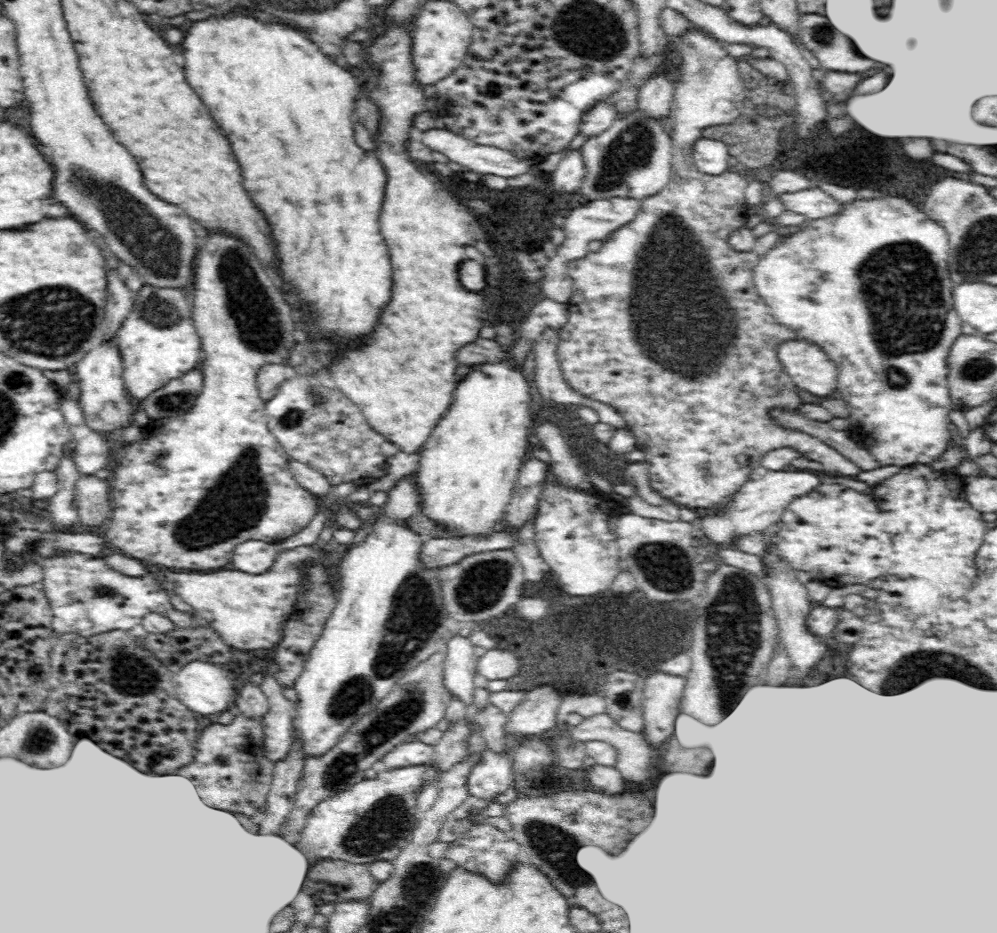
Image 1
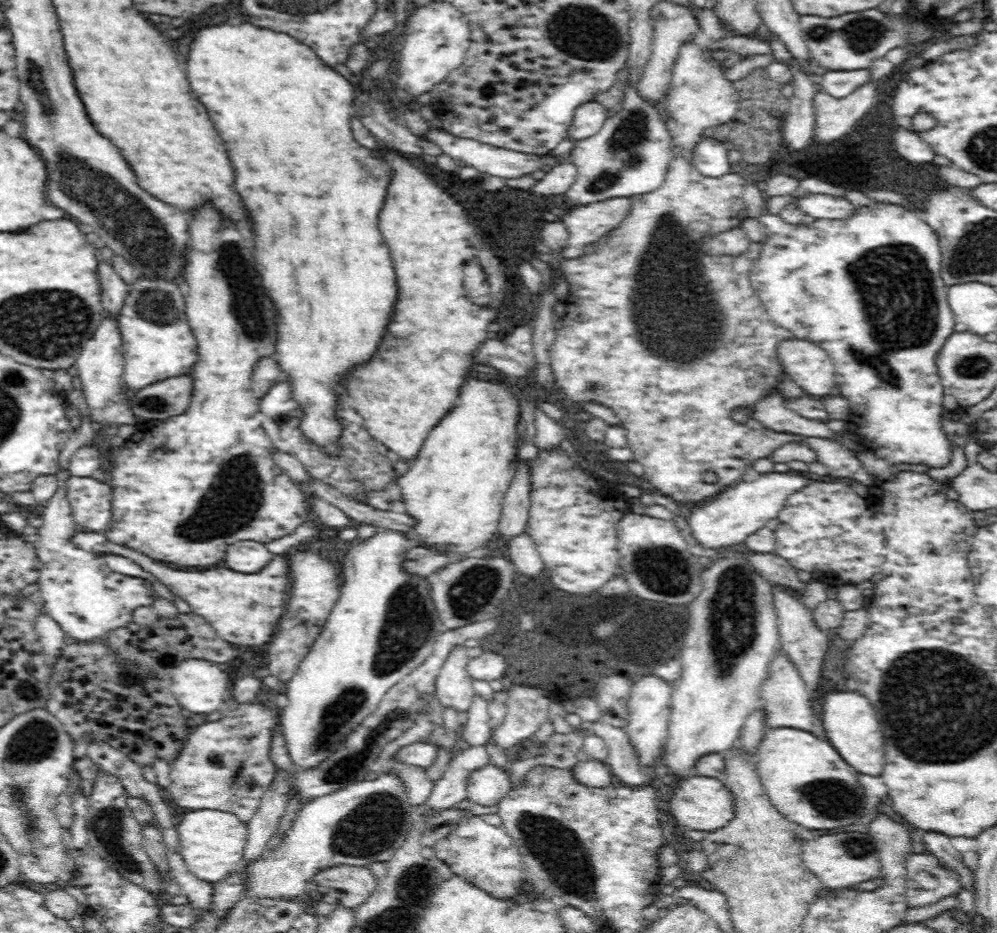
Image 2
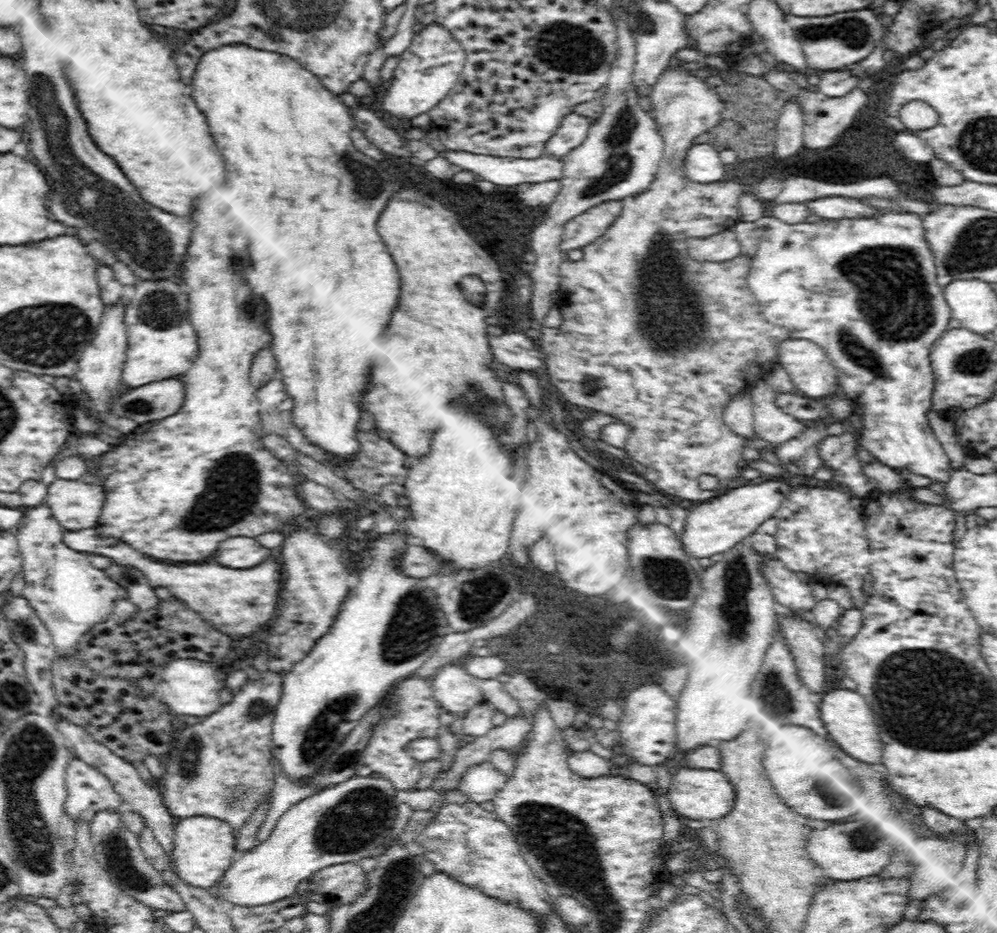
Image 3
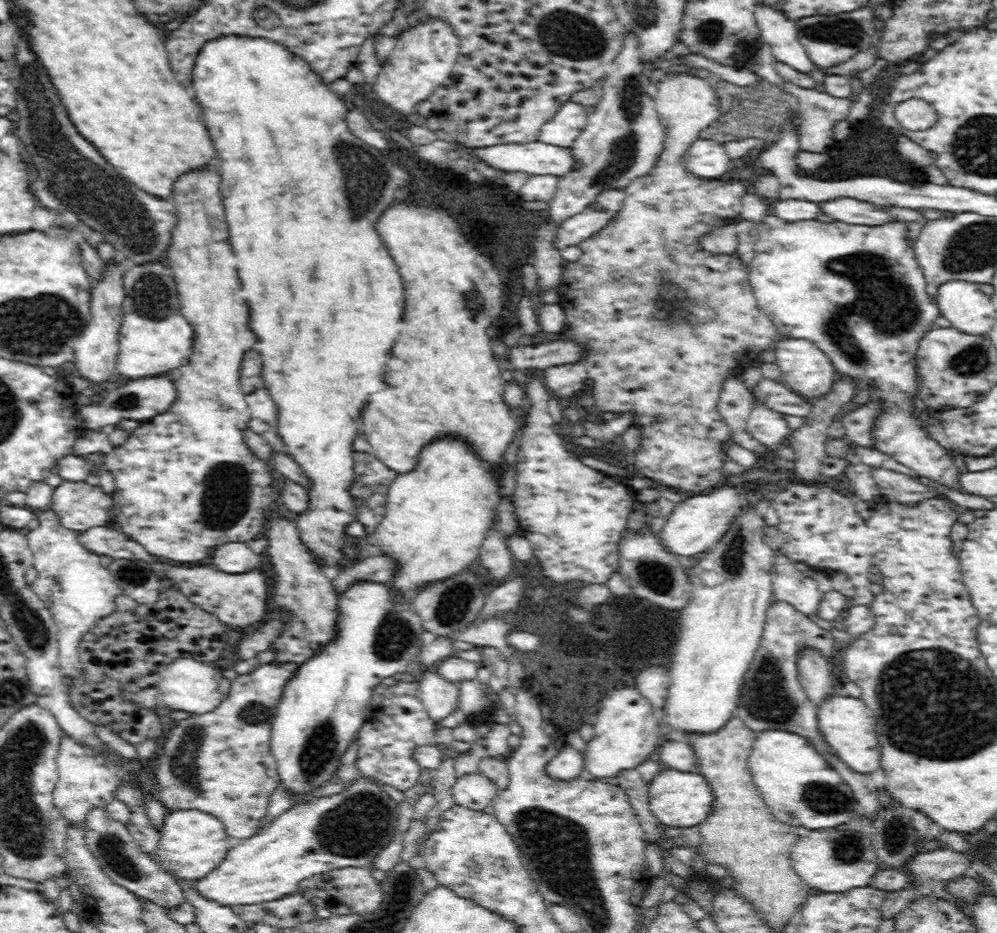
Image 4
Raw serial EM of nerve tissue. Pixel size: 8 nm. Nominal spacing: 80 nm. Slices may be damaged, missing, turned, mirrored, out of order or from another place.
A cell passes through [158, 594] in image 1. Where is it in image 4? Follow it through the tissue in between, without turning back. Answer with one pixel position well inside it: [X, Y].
[79, 591]

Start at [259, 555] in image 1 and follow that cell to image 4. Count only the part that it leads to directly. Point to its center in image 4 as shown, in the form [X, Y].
[234, 558]

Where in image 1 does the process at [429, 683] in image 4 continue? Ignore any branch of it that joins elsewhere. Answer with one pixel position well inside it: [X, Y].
[460, 665]

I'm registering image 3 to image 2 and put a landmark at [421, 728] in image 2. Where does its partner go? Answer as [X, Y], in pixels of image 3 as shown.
[424, 722]

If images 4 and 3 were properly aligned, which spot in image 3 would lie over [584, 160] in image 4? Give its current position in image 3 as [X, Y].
[577, 169]

